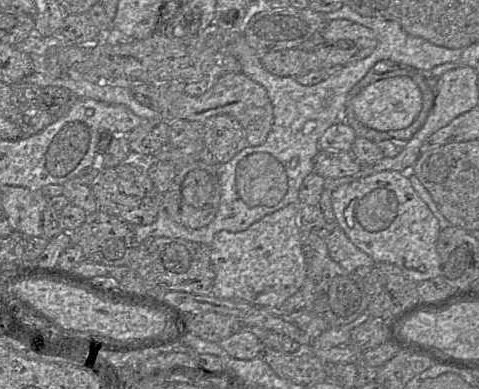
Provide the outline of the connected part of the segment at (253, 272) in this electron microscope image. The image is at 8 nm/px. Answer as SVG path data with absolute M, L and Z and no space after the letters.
M300 204L271 213L241 232L220 231L210 244L215 273L212 295L244 301L254 307L277 308L294 295L306 279L304 231L299 223Z

